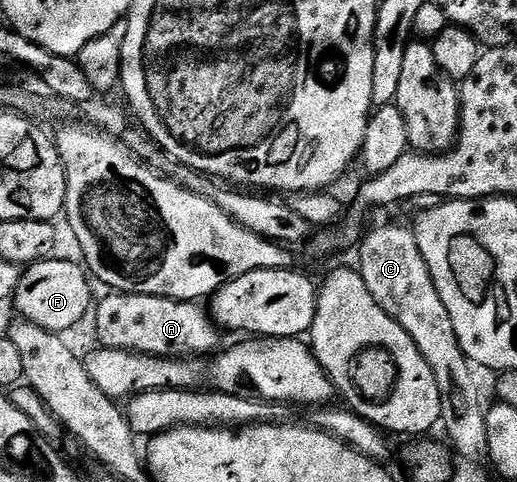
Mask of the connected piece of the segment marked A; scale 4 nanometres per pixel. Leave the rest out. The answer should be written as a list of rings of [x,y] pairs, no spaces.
[[[107,294],[100,304],[98,301],[95,312],[98,343],[105,348],[168,358],[203,358],[220,347],[220,329],[211,319],[208,309],[195,302],[166,300],[160,296]]]

